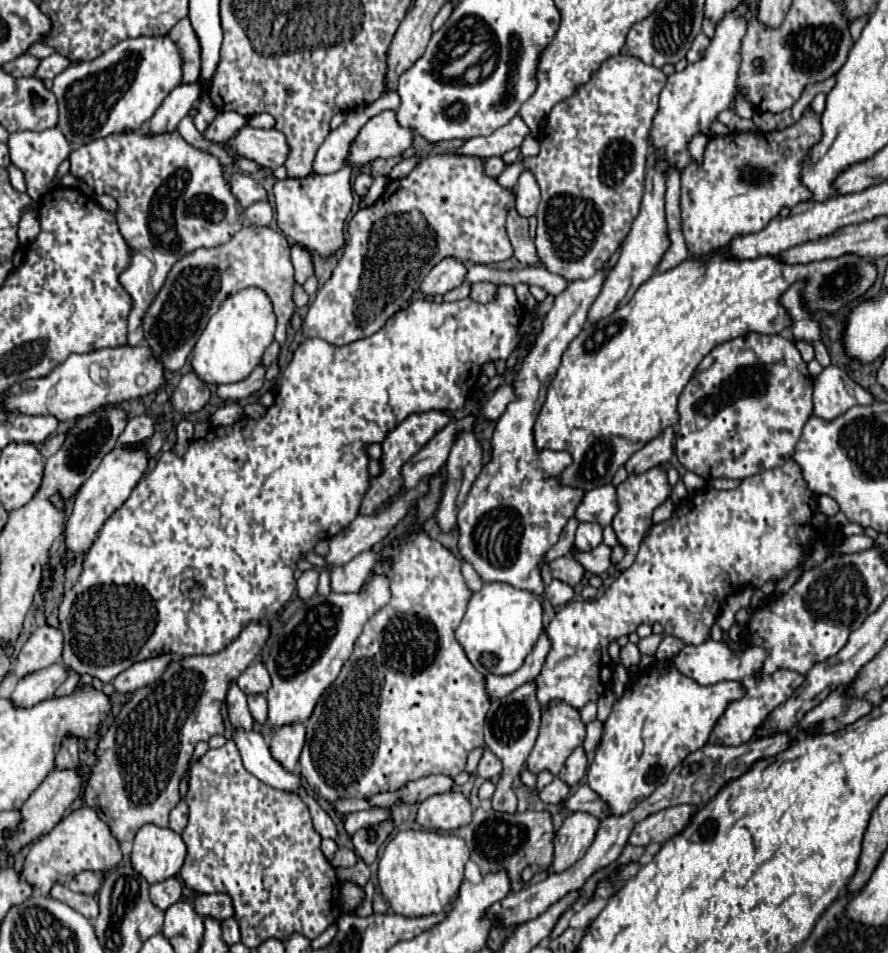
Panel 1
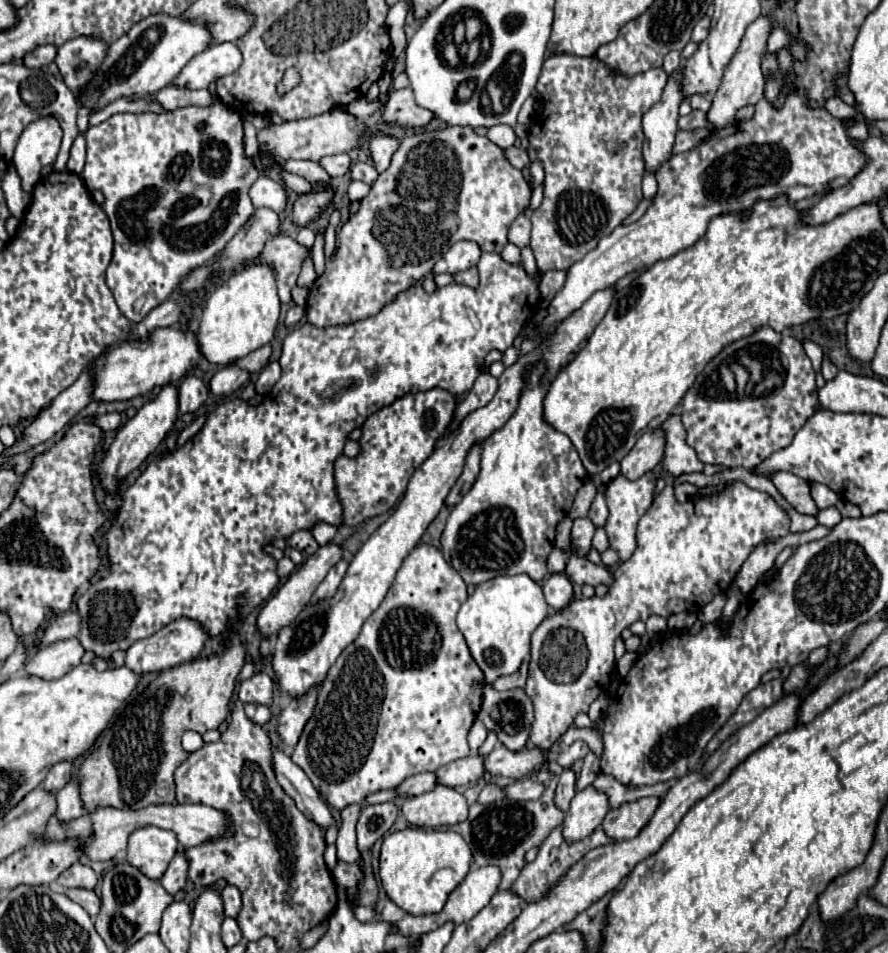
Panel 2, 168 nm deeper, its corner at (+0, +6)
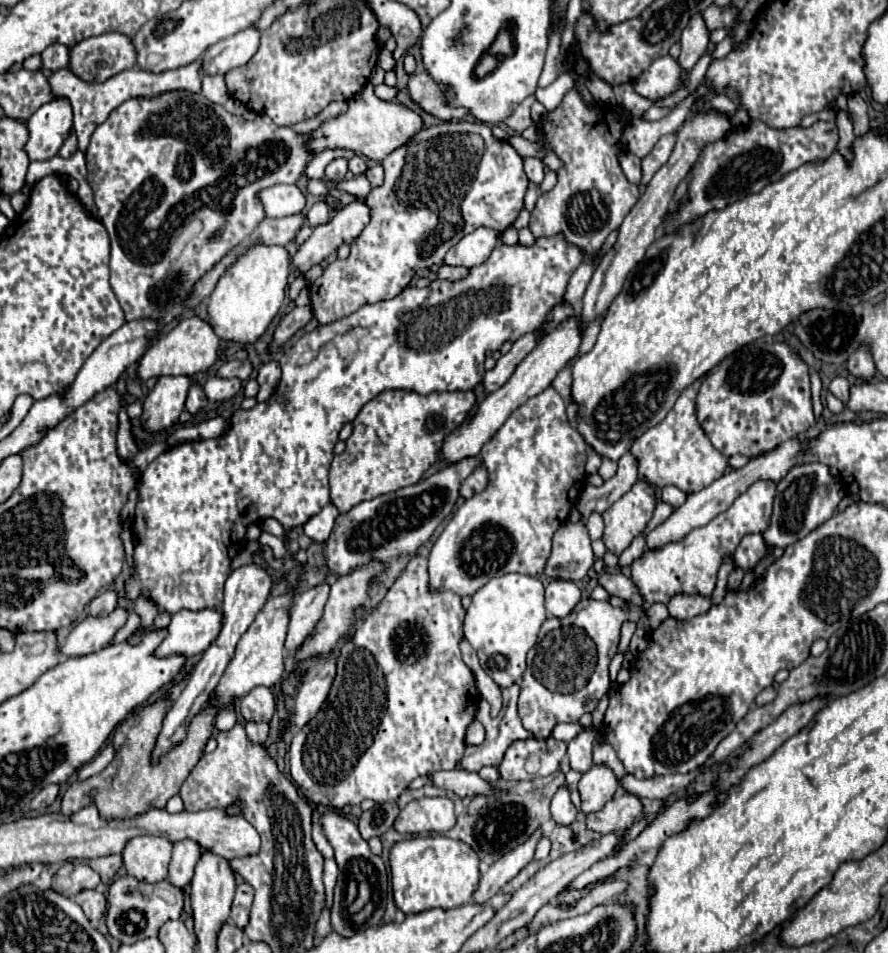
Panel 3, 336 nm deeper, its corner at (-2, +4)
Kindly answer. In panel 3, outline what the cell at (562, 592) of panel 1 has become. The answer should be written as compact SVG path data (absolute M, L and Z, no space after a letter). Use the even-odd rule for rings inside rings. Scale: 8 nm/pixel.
M550 580L546 586L546 610L556 616L564 618L568 612L580 602L580 590L570 580Z

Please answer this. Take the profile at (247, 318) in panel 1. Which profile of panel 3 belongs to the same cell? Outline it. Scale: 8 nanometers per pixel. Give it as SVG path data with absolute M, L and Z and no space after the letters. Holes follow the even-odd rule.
M258 244L250 248L226 274L218 280L216 290L208 298L210 326L222 342L254 344L278 314L290 274L290 256L284 246Z

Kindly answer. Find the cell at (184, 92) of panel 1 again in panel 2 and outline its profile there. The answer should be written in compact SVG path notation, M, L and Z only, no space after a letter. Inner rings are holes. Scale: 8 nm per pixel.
M222 42L196 54L174 84L186 84L186 88L208 88L210 82L228 76L242 64L242 52L234 42Z

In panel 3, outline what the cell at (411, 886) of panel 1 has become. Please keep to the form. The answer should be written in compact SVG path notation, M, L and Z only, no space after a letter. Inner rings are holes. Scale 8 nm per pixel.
M414 836L396 842L390 850L390 876L394 902L404 914L418 914L430 908L452 910L468 904L478 886L478 856L460 842L446 836Z

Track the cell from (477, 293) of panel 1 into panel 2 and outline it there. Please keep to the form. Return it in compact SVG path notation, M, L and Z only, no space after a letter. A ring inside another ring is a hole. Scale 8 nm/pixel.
M468 268L466 272L456 272L454 274L454 282L474 288L474 286L478 286L478 270L476 268Z

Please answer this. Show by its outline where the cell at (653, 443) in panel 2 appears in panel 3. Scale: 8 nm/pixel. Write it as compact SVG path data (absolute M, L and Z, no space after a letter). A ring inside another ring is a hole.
M624 454L624 458L618 462L616 474L609 480L605 481L600 487L586 484L584 490L580 492L578 498L578 512L588 518L592 512L602 514L616 500L624 496L638 480L638 462L634 454Z

